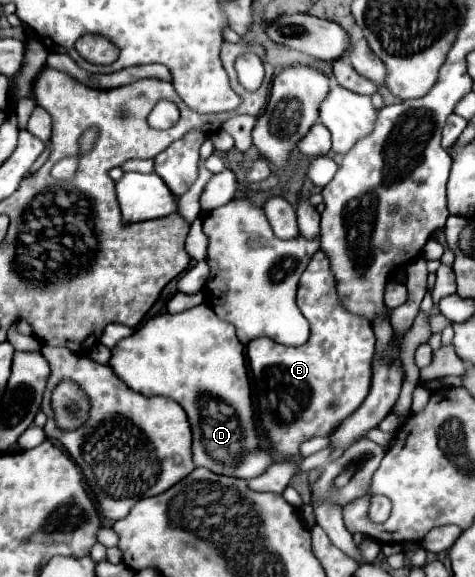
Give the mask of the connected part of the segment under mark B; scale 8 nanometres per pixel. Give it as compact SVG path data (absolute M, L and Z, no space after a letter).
M321 249L311 257L307 269L301 275L297 289L297 307L311 325L311 337L305 345L285 347L271 339L253 339L247 345L247 357L255 377L261 419L279 457L297 455L299 445L305 439L311 439L315 435L331 435L333 429L363 403L371 387L371 361L375 355L375 335L371 329L371 321L361 315L349 313L339 301L337 279L331 271L329 257L321 253Z

